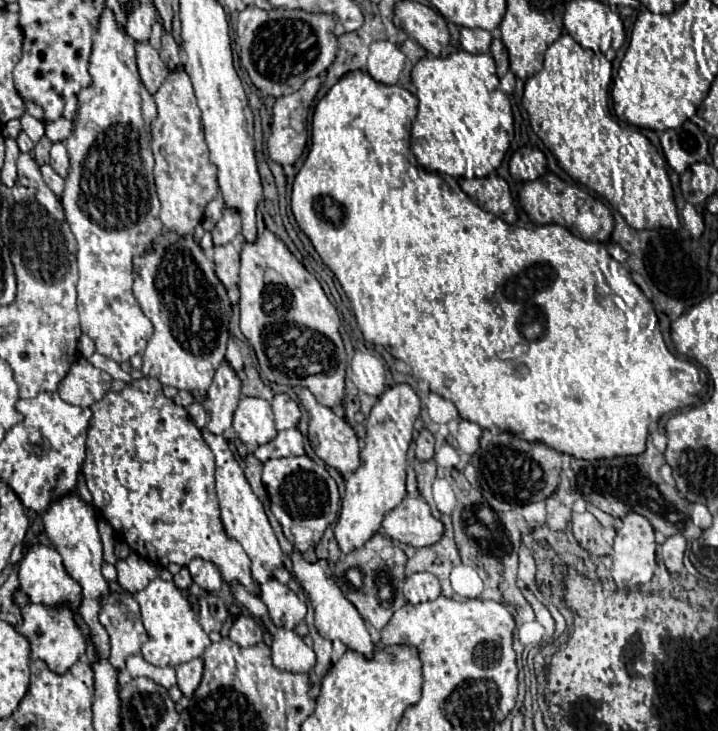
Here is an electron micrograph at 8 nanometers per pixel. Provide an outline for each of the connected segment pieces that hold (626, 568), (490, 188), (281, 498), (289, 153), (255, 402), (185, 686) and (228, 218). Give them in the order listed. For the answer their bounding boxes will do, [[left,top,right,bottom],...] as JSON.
[[612,513,656,589],[458,175,518,223],[262,457,340,553],[268,79,320,165],[234,397,276,449],[176,659,202,697],[212,209,240,247]]

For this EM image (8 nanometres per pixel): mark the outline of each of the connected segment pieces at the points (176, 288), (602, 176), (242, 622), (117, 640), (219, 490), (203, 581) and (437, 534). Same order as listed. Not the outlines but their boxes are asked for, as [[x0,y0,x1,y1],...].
[[134,233,232,403],[522,33,680,229],[230,615,262,647],[100,593,146,669],[202,429,284,585],[188,559,222,593],[382,495,444,547]]

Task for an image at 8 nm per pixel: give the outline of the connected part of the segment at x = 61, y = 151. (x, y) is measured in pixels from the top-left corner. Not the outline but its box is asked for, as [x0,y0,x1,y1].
[50,143,68,177]

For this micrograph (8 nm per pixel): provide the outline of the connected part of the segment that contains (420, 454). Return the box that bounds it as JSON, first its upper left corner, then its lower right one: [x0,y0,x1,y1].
[416,429,434,461]

